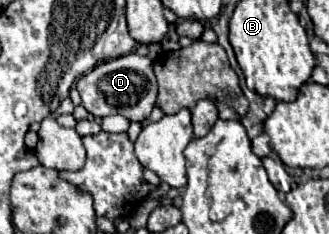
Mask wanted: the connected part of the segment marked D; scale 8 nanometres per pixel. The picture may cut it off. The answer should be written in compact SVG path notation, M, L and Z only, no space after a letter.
M136 52L108 60L96 66L92 72L84 74L76 82L76 90L80 92L82 106L94 116L104 118L120 114L128 120L142 122L144 118L150 116L156 102L156 76L152 72L152 60L148 56L138 56Z

